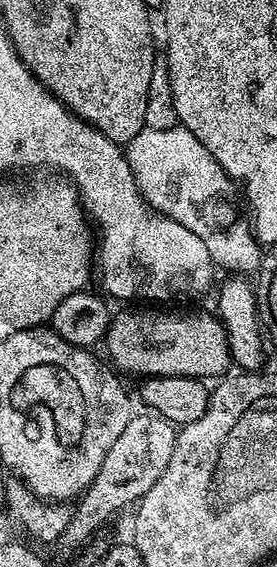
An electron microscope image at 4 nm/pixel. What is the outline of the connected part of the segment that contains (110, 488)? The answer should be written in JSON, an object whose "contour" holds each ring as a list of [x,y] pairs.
{"contour":[[[156,411],[144,412],[134,412],[130,416],[127,427],[123,427],[123,432],[119,434],[119,439],[111,443],[111,451],[103,455],[103,467],[99,467],[99,475],[95,475],[89,488],[73,505],[71,523],[67,523],[63,531],[60,548],[73,549],[81,544],[96,529],[107,524],[109,517],[115,516],[129,504],[130,508],[140,501],[144,493],[151,491],[155,479],[163,475],[163,467],[167,467],[167,459],[171,459],[171,451],[175,451],[178,426]]]}

